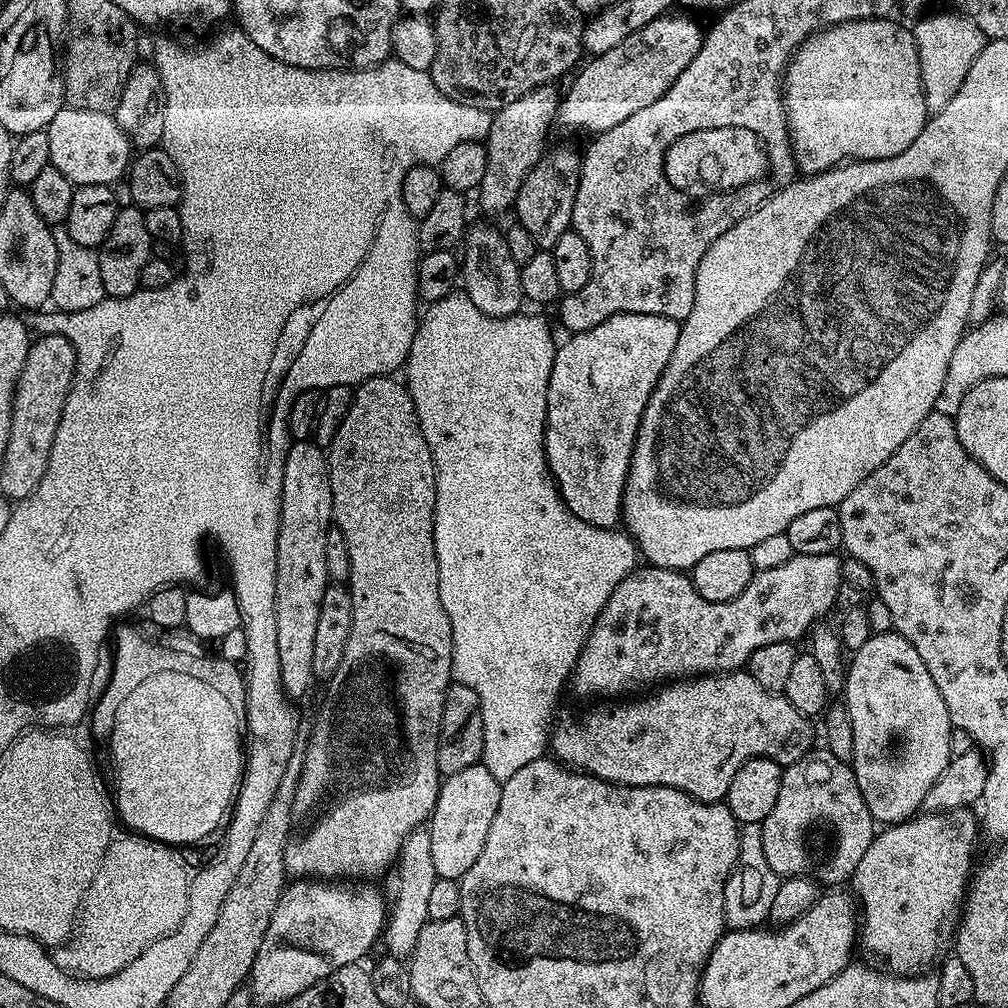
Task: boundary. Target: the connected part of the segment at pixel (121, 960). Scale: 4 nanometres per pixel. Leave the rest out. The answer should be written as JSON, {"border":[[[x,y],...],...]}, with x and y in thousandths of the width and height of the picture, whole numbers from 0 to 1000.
{"border":[[[116,828],[105,843],[97,859],[97,867],[83,891],[83,900],[78,907],[71,932],[52,944],[52,953],[69,968],[85,972],[109,970],[117,966],[117,962],[129,958],[129,954],[133,954],[133,950],[137,950],[137,946],[141,946],[145,938],[177,923],[177,919],[181,919],[181,911],[185,911],[188,864],[183,858],[182,851],[175,846],[178,844],[170,837],[160,837],[157,833],[148,833],[146,829],[126,828]]]}

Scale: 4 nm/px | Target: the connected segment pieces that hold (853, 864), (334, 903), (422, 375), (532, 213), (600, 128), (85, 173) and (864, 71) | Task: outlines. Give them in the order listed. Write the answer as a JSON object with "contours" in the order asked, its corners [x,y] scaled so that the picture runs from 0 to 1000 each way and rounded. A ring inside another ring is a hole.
{"contours":[[[[820,744],[803,745],[802,749],[789,754],[787,758],[781,759],[777,763],[778,771],[776,772],[776,780],[772,780],[772,796],[768,796],[768,804],[764,804],[764,808],[760,808],[758,816],[754,818],[754,826],[756,827],[756,843],[760,855],[764,855],[764,863],[768,863],[770,868],[775,871],[784,869],[800,869],[809,871],[814,878],[833,877],[844,874],[845,865],[851,859],[851,855],[855,855],[855,847],[859,847],[859,843],[863,839],[867,828],[867,814],[863,804],[859,800],[859,796],[853,787],[853,781],[849,779],[849,770],[845,767],[844,761],[838,755],[827,752],[827,748],[823,748]]],[[[294,871],[283,880],[281,885],[279,885],[278,890],[276,891],[276,899],[272,903],[272,911],[268,911],[268,919],[264,919],[264,931],[260,931],[260,938],[256,942],[254,953],[250,959],[248,983],[251,993],[253,993],[255,997],[281,997],[282,993],[292,991],[292,989],[296,986],[300,986],[308,978],[312,978],[315,973],[322,972],[327,966],[331,966],[339,958],[360,953],[360,948],[363,947],[372,937],[375,937],[383,916],[383,893],[381,897],[380,891],[369,881],[357,881],[352,885],[349,881],[336,881],[333,877],[336,876],[326,875],[321,871]]],[[[459,289],[447,290],[442,296],[420,307],[413,323],[413,334],[407,343],[403,358],[403,370],[405,369],[403,384],[409,393],[417,426],[427,442],[427,450],[433,463],[433,521],[429,533],[433,539],[437,592],[448,622],[448,669],[451,678],[466,681],[466,685],[474,688],[480,725],[478,757],[482,760],[482,764],[486,764],[486,768],[490,768],[490,772],[497,776],[514,768],[518,760],[541,749],[542,739],[546,734],[546,719],[550,714],[548,701],[551,700],[560,679],[562,683],[564,678],[577,641],[593,609],[601,601],[605,589],[609,589],[613,577],[620,575],[633,563],[633,541],[626,532],[615,526],[594,524],[577,518],[577,514],[570,512],[556,493],[556,486],[544,466],[544,455],[540,449],[540,416],[544,414],[544,376],[550,363],[554,337],[548,334],[548,329],[538,314],[520,313],[483,313],[478,312],[478,308],[474,308],[474,304],[470,304],[470,300],[466,300],[466,296]]],[[[547,151],[537,158],[518,181],[510,203],[511,217],[525,230],[526,236],[530,236],[536,248],[546,248],[550,240],[554,240],[554,236],[558,236],[558,232],[567,226],[569,196],[575,180],[576,156],[567,151]]],[[[660,14],[637,26],[621,42],[613,42],[609,50],[588,56],[571,72],[571,77],[559,92],[553,107],[553,122],[567,129],[579,129],[594,133],[621,121],[625,113],[633,113],[645,101],[653,101],[667,82],[688,62],[692,50],[698,44],[699,33],[686,15]]],[[[62,106],[47,125],[50,137],[49,164],[58,168],[73,185],[115,182],[124,178],[133,155],[127,134],[117,125],[114,114],[80,107]]],[[[870,18],[827,24],[803,36],[787,52],[778,68],[776,98],[782,114],[782,137],[795,172],[819,171],[838,161],[883,157],[895,153],[915,133],[923,112],[915,89],[913,55],[904,31],[887,21]]]]}

